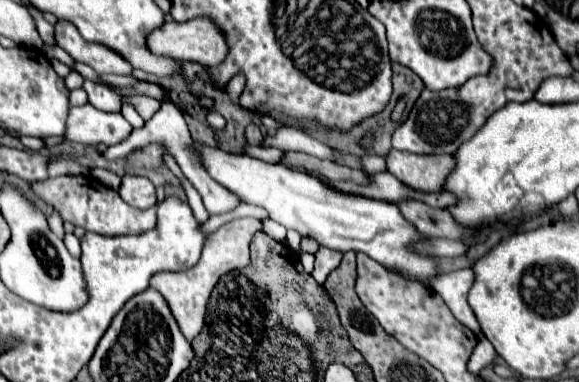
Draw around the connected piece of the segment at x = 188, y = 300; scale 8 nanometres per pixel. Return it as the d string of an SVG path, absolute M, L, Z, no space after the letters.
M249 217L249 219L235 219L231 223L225 223L223 227L219 227L215 233L211 233L207 237L207 243L203 247L203 255L199 259L199 263L187 271L161 271L155 273L151 277L151 287L157 289L159 293L163 293L163 297L167 299L183 335L193 341L205 323L205 313L207 313L207 303L209 303L209 295L213 291L213 287L217 285L219 277L223 273L229 273L231 269L237 267L245 267L249 263L249 243L251 237L261 231L263 225L259 219Z

